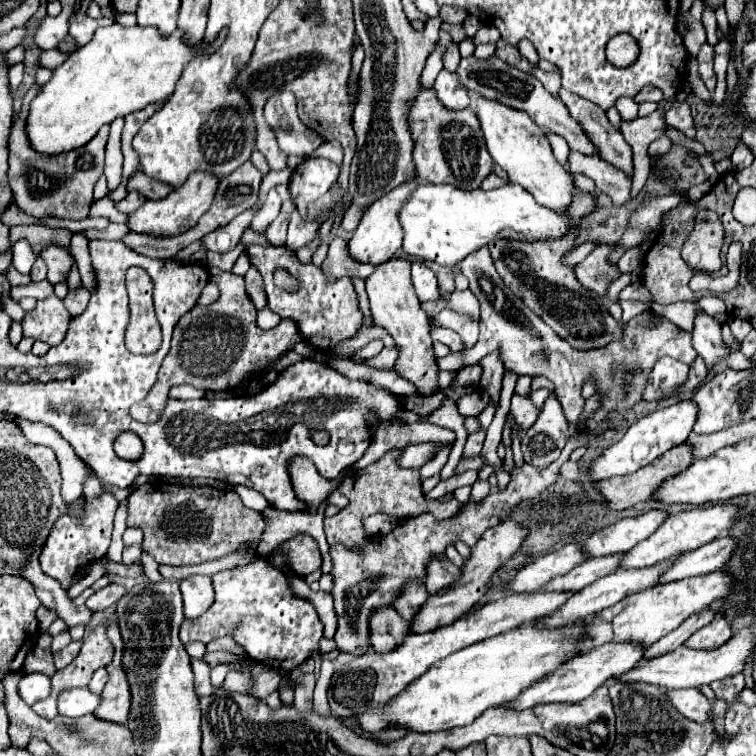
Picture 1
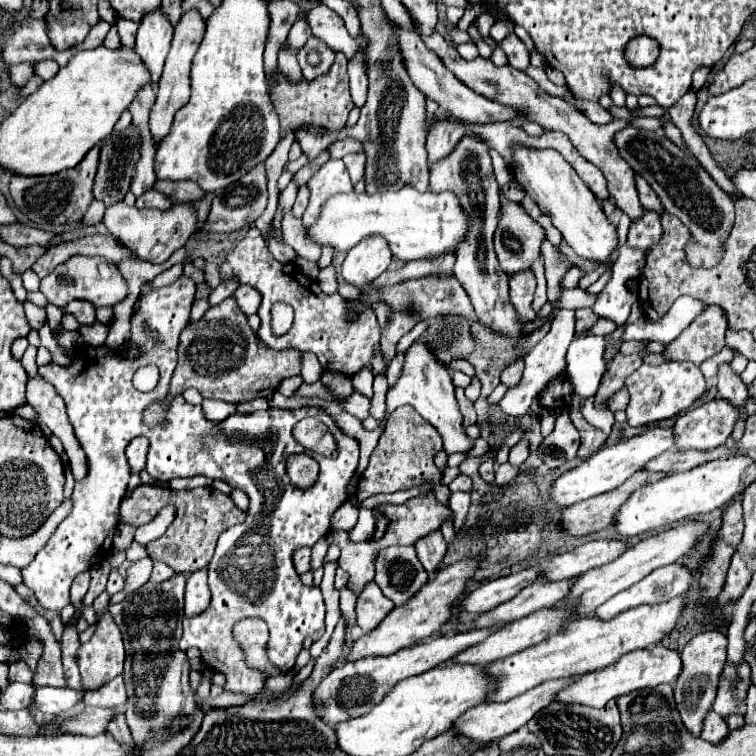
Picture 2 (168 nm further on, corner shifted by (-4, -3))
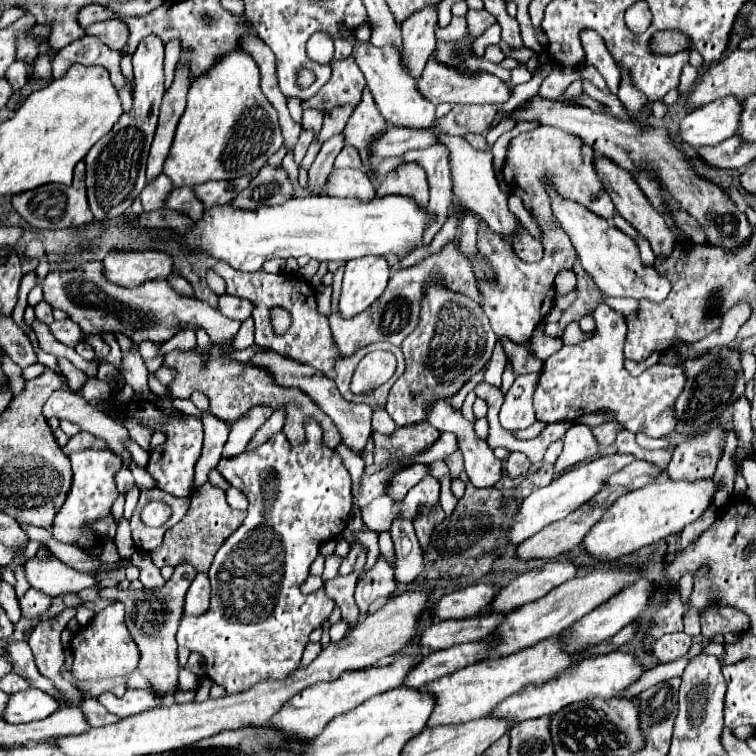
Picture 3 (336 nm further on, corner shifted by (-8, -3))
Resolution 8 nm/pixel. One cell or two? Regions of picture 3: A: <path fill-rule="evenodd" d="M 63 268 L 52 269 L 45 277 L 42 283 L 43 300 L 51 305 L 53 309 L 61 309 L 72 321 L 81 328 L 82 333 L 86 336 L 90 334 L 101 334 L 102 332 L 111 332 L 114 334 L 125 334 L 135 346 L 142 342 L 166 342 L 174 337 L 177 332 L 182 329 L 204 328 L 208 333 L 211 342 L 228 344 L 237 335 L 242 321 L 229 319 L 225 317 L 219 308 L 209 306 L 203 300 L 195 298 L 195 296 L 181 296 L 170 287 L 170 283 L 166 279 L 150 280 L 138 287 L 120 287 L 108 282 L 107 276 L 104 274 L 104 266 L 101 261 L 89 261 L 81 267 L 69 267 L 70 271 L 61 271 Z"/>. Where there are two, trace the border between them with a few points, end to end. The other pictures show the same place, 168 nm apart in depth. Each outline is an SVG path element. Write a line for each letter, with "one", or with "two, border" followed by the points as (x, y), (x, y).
A: one

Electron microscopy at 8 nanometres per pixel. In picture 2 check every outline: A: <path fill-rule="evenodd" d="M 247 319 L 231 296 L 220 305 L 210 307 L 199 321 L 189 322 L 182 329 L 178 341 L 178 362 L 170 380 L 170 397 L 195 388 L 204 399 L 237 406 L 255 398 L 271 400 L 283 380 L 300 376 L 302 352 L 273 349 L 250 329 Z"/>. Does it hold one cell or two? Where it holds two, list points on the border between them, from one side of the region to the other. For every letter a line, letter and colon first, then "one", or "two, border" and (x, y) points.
A: one

